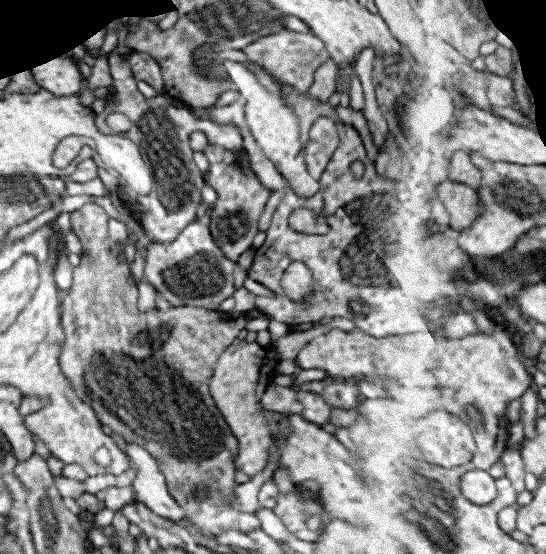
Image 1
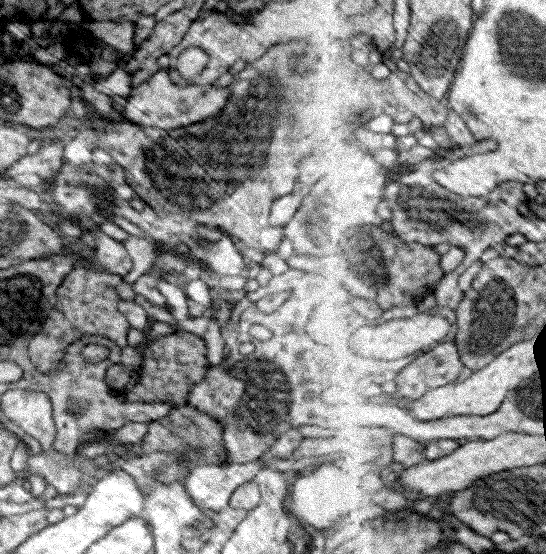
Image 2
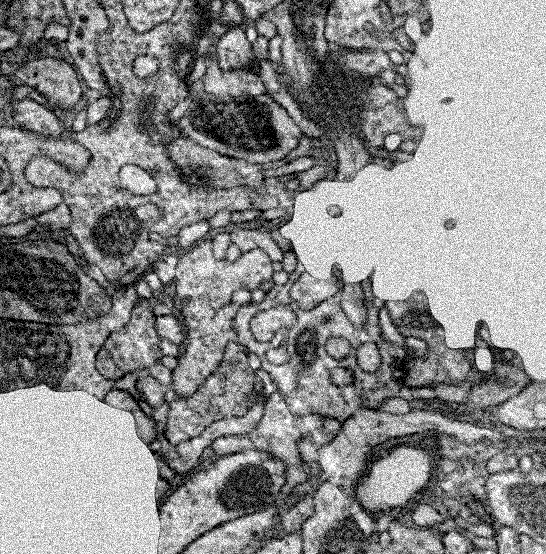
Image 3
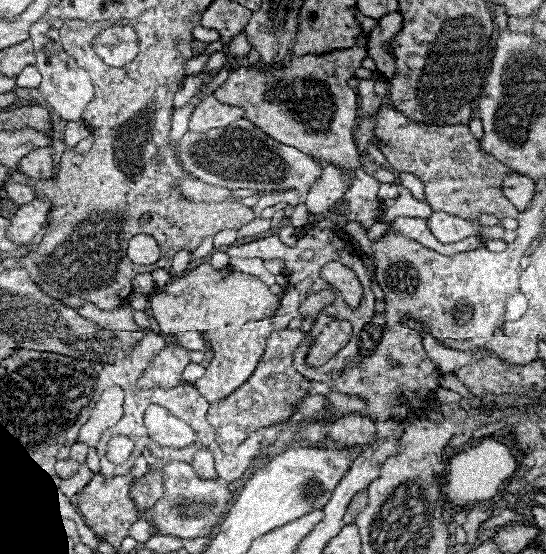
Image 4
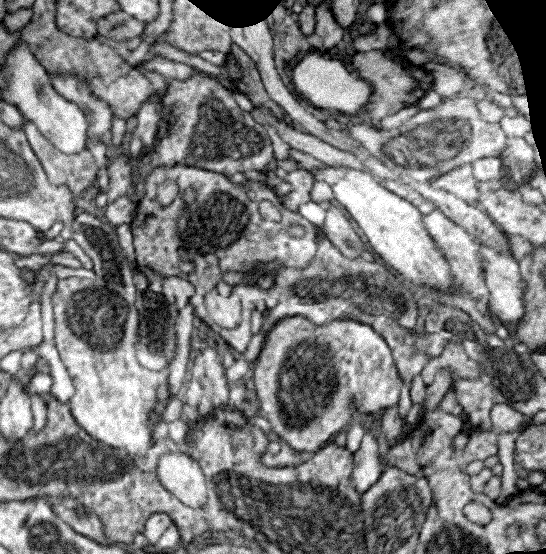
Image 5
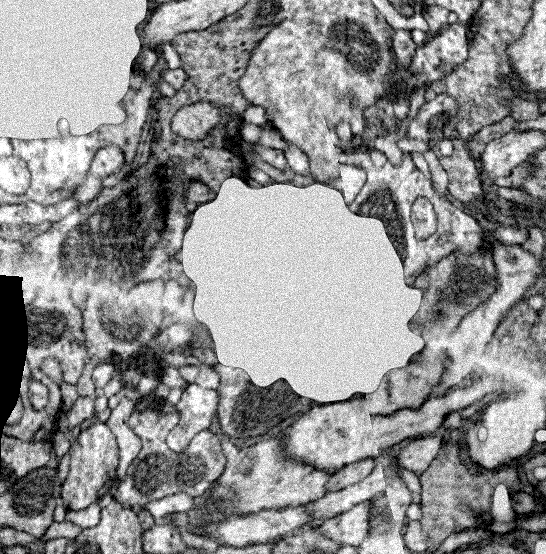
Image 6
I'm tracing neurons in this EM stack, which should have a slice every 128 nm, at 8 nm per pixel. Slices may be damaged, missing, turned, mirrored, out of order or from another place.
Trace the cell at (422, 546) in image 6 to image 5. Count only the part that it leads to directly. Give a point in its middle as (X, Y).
(449, 81)

